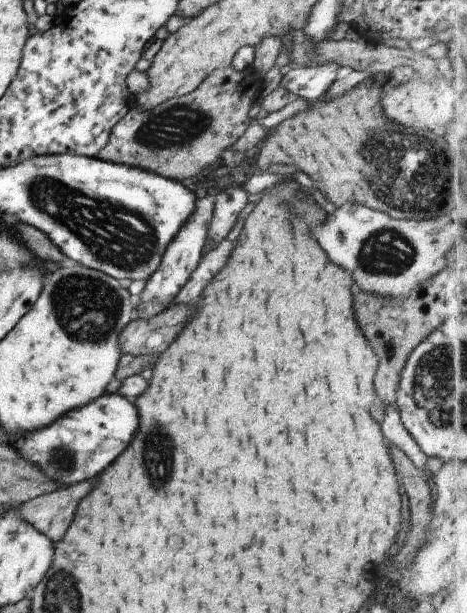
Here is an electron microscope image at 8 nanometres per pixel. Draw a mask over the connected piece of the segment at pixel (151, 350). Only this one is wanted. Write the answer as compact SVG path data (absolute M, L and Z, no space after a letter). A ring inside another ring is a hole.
M173 305L146 318L135 317L119 334L123 354L153 356L167 349L191 315L189 305Z

